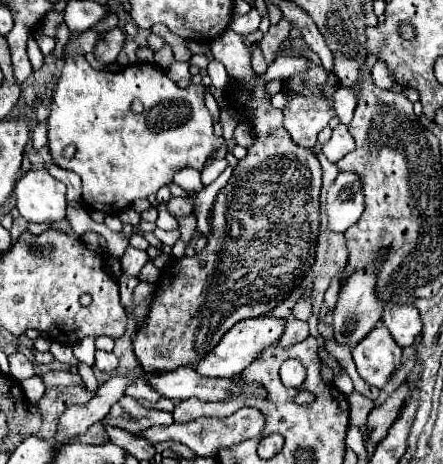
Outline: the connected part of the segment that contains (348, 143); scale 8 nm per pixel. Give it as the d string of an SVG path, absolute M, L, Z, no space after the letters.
M338 125L334 131L332 131L332 137L330 141L322 147L322 153L326 155L326 159L330 163L338 163L344 155L348 155L350 151L354 151L354 139L352 135L348 133L348 127L346 125Z

